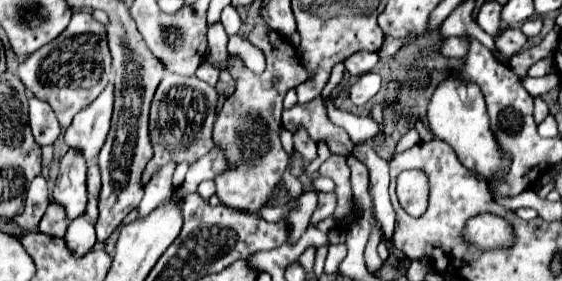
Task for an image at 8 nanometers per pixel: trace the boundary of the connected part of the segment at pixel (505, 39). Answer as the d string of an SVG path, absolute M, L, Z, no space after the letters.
M508 27L508 29L504 29L502 35L496 39L496 47L498 47L498 51L500 51L506 59L510 59L512 55L516 55L516 53L524 47L526 41L528 41L528 37L526 37L520 29Z

